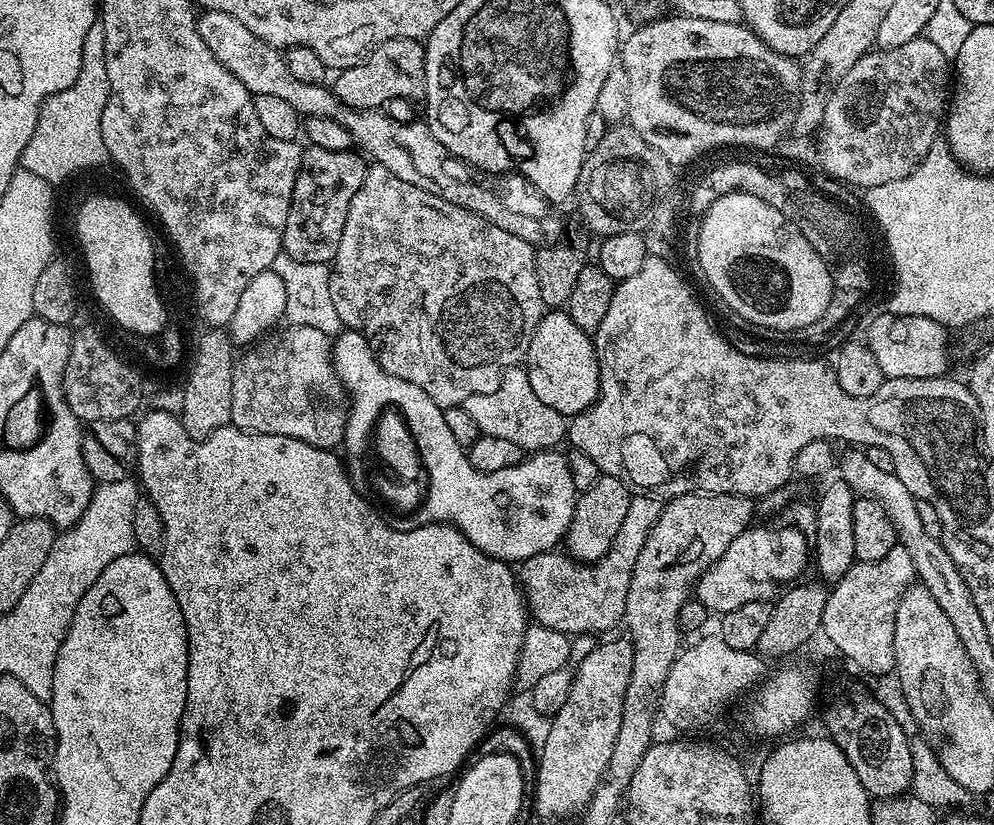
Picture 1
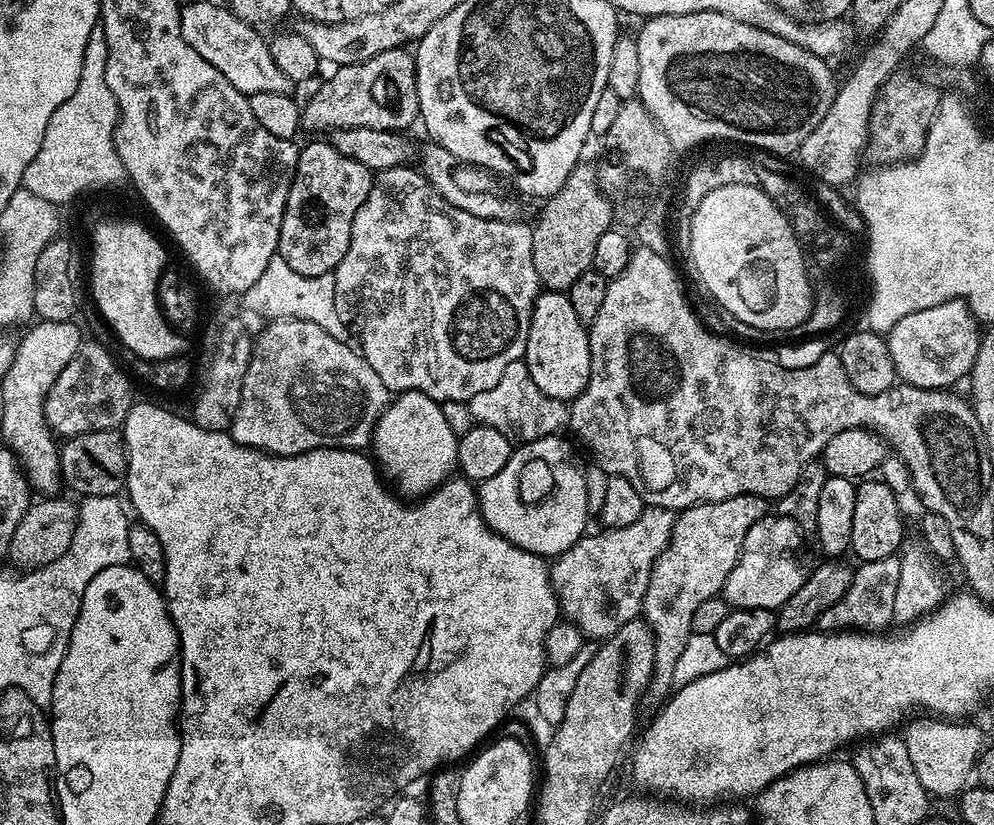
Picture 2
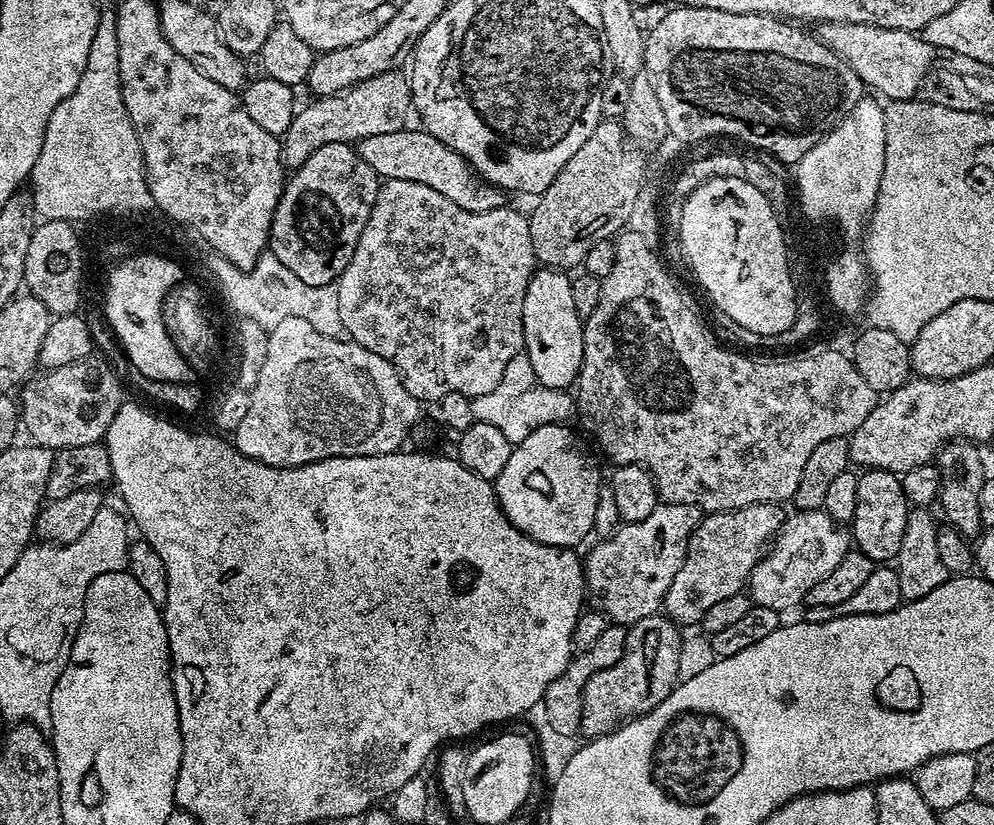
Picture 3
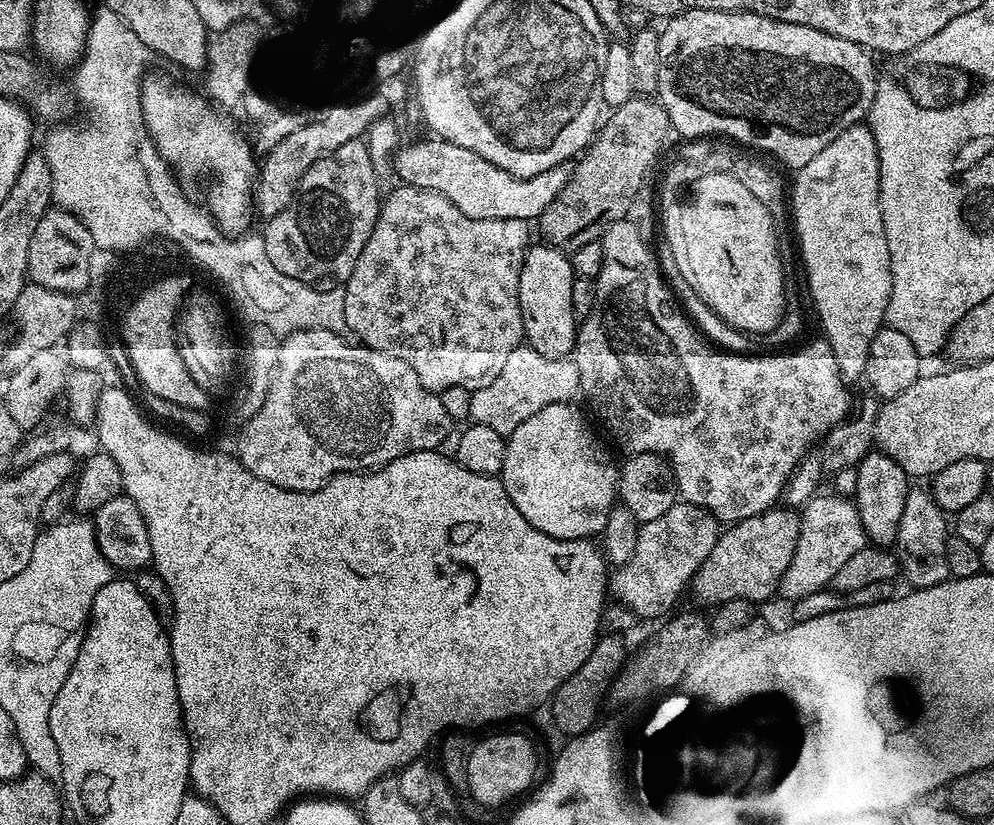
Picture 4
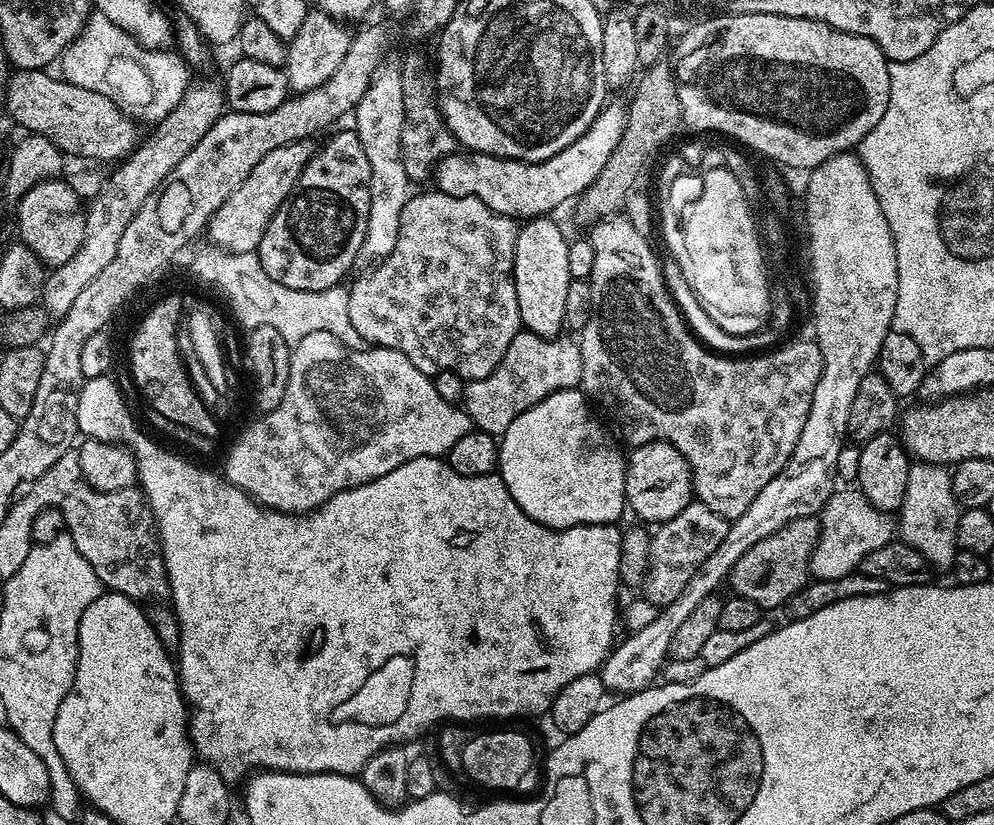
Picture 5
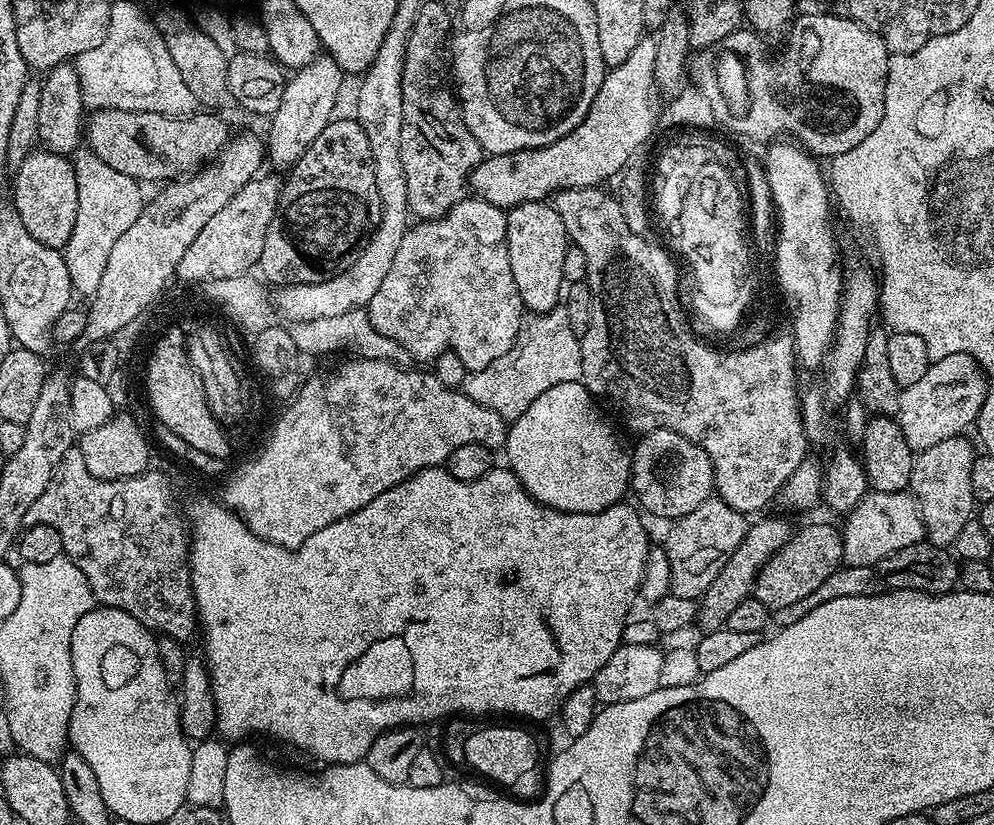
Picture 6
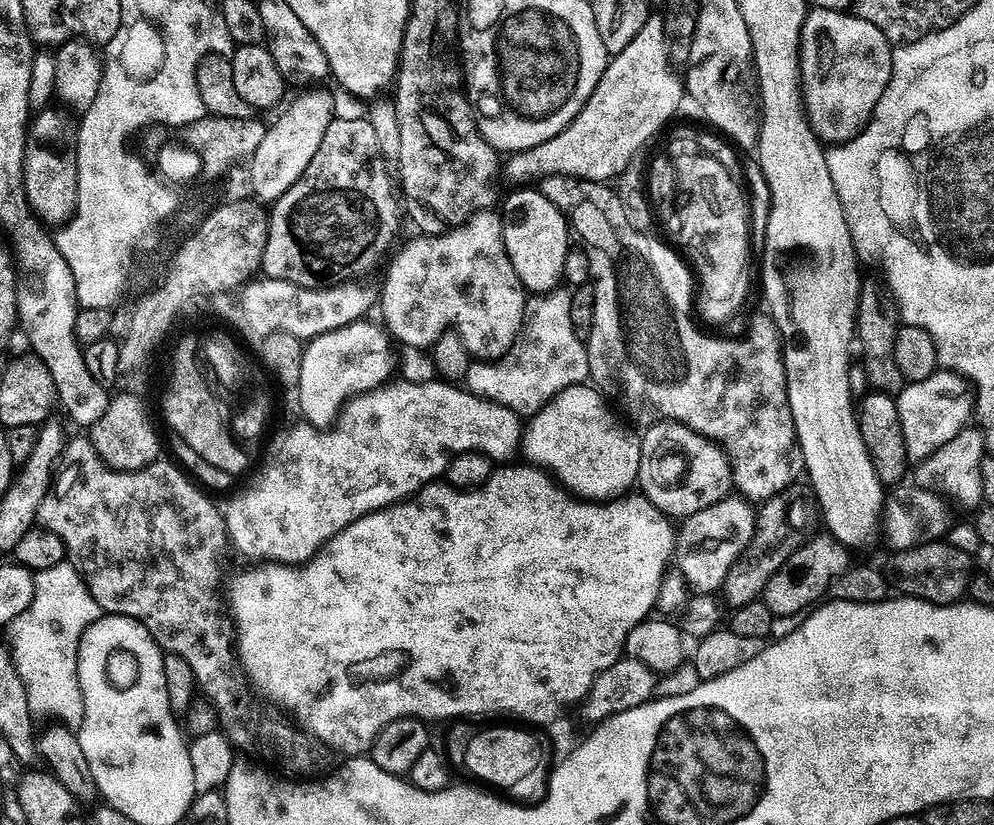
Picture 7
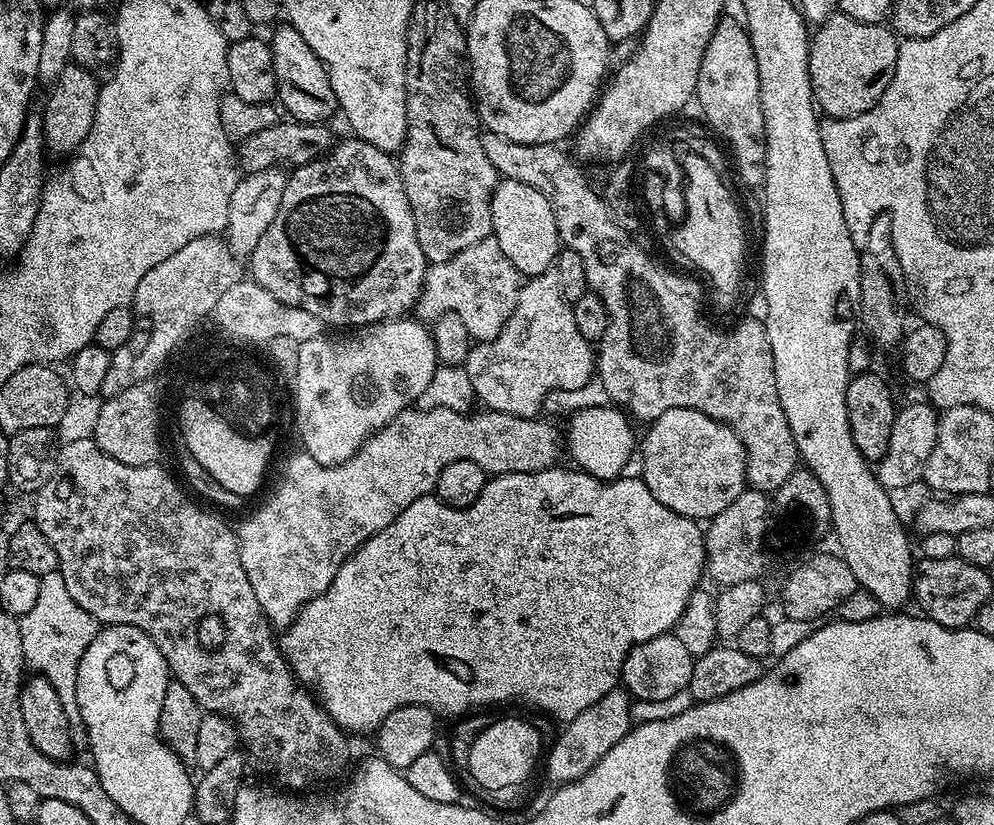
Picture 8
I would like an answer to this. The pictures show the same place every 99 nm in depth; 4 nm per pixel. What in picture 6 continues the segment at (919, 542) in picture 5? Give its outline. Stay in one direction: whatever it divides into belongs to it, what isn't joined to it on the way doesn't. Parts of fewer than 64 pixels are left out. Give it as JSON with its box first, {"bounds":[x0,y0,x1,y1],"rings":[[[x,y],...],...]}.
{"bounds":[910,434,978,549],"rings":[[[961,434],[946,438],[929,449],[917,451],[912,461],[910,491],[915,496],[924,519],[927,543],[936,548],[951,549],[958,534],[962,534],[962,526],[966,526],[966,522],[978,512],[974,486],[970,484],[970,474],[978,452],[977,449],[972,449],[972,444],[966,437],[968,436]]]}

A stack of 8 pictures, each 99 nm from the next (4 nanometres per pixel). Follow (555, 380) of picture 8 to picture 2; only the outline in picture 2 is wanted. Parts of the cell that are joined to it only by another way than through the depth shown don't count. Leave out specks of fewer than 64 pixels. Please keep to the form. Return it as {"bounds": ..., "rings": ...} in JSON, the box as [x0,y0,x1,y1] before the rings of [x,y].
{"bounds":[466,360,569,442],"rings":[[[523,360],[510,362],[502,378],[498,378],[498,386],[490,386],[490,390],[482,390],[482,394],[474,394],[474,398],[466,403],[475,423],[490,426],[513,442],[556,438],[563,433],[560,431],[568,428],[569,405],[558,398],[550,398],[550,394],[542,394],[534,378],[530,378],[530,370]]]}

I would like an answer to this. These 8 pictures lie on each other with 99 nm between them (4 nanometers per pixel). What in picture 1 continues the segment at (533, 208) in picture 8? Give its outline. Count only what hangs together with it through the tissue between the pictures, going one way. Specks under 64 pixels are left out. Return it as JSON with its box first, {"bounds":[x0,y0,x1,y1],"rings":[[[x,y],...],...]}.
{"bounds":[526,310,600,418],"rings":[[[548,310],[541,316],[534,338],[530,338],[526,367],[534,394],[565,418],[585,412],[600,393],[600,367],[596,361],[593,337],[574,326],[567,311]]]}

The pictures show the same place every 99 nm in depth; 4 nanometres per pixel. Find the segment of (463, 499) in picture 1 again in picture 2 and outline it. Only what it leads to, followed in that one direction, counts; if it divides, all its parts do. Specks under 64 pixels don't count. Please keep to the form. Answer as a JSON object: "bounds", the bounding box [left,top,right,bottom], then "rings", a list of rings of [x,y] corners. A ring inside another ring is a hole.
{"bounds":[370,392,590,558],"rings":[[[401,392],[378,418],[370,452],[385,477],[404,476],[404,484],[412,484],[412,498],[423,498],[457,471],[457,439],[437,401],[421,392]],[[538,438],[521,443],[502,470],[498,470],[494,478],[486,478],[479,485],[478,499],[482,518],[499,536],[514,542],[514,546],[522,550],[545,558],[555,558],[570,550],[574,542],[586,535],[587,528],[584,527],[590,523],[584,468],[576,461],[575,450],[564,438]]]}

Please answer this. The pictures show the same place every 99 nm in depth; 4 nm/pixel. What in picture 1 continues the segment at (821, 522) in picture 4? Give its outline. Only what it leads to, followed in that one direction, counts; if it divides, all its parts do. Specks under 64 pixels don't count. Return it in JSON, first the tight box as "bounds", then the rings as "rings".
{"bounds":[694,526,810,614],"rings":[[[750,526],[745,532],[738,534],[738,538],[730,542],[726,554],[711,561],[707,565],[708,569],[705,567],[701,571],[700,579],[694,585],[694,596],[702,602],[702,606],[708,608],[709,613],[723,614],[738,610],[738,606],[745,602],[775,597],[776,584],[791,585],[797,579],[795,576],[807,564],[809,567],[810,547],[798,529],[787,526],[756,527]]]}

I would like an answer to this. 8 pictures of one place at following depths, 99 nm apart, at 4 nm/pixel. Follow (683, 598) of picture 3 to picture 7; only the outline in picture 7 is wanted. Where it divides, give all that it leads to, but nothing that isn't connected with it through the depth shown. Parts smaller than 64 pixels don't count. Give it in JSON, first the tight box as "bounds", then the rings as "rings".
{"bounds":[762,535,850,616],"rings":[[[830,535],[815,536],[805,539],[804,545],[794,550],[774,578],[766,582],[762,599],[773,616],[800,616],[807,613],[813,605],[829,595],[833,582],[850,566],[849,549]]]}

